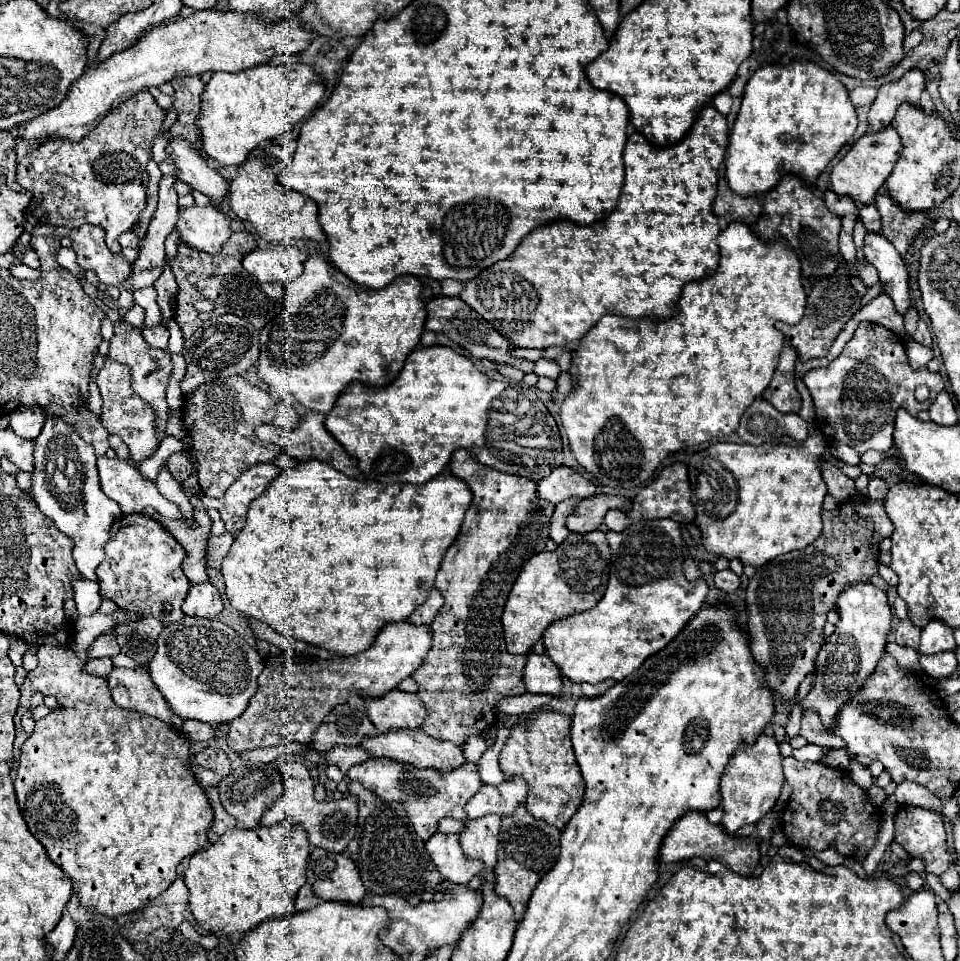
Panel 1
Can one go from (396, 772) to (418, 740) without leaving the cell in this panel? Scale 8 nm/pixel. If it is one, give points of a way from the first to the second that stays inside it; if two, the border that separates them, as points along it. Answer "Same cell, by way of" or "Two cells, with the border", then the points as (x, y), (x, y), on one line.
Two cells, with the border (370, 756), (385, 757), (392, 761), (408, 763), (415, 765), (416, 769), (437, 769), (440, 770), (440, 773), (450, 772), (462, 766), (466, 761)

